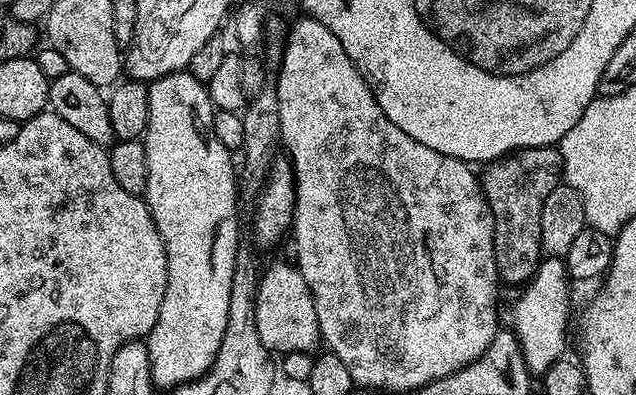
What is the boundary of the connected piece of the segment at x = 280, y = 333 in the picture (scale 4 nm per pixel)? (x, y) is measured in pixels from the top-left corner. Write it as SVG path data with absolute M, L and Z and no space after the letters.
M292 262L273 263L260 272L254 311L255 326L259 331L260 340L270 352L307 351L313 353L318 350L322 342L319 313L315 313L315 301L311 297L311 289L307 281L303 281L303 273Z

